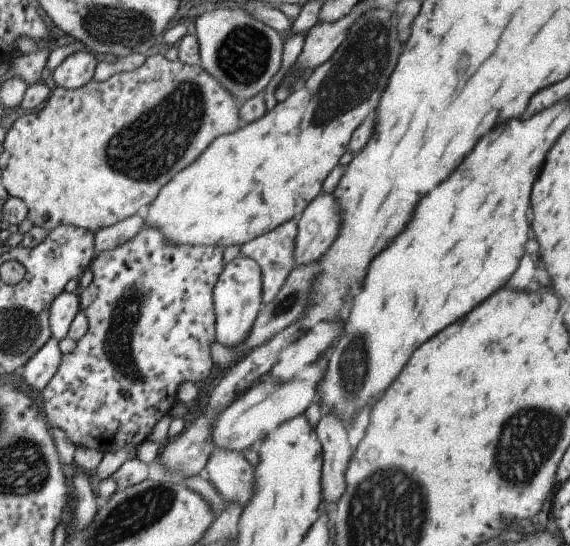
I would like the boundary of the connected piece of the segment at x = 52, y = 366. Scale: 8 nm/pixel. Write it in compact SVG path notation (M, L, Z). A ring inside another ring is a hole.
M52 337L50 343L23 368L23 380L33 390L42 392L58 374L63 356L59 342Z

